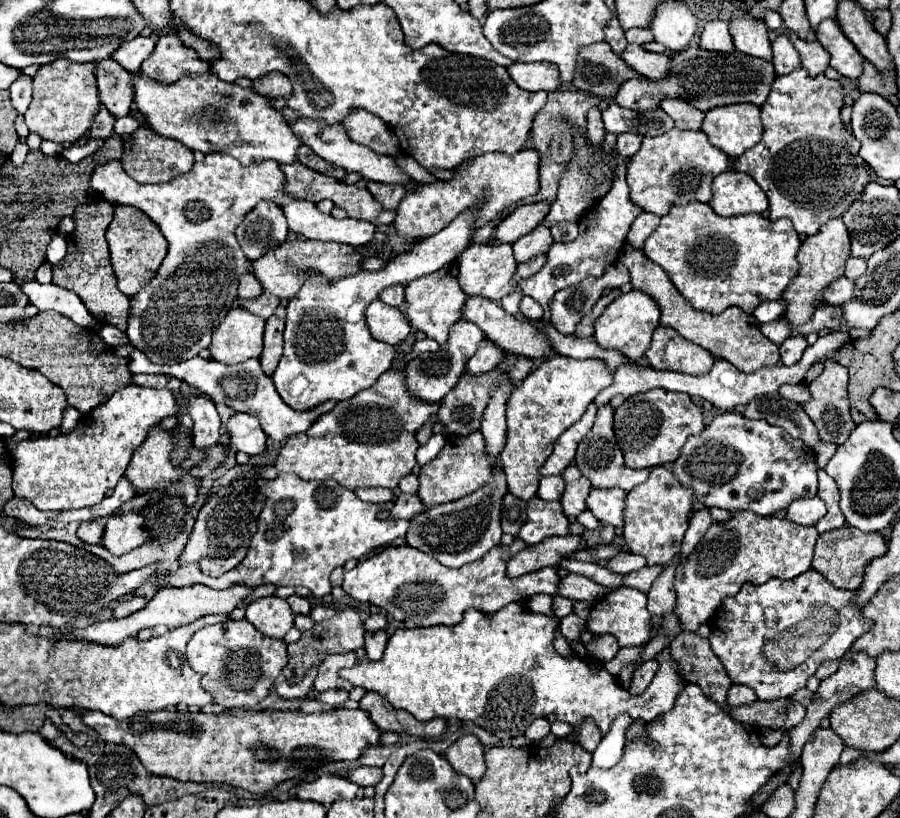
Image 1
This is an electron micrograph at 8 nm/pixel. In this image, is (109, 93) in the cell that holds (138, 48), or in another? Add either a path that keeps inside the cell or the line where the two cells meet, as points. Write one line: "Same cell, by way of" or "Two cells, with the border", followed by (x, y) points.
Two cells, with the border (111, 56), (114, 60), (117, 60), (124, 68), (126, 68), (127, 71), (130, 71), (133, 75)

